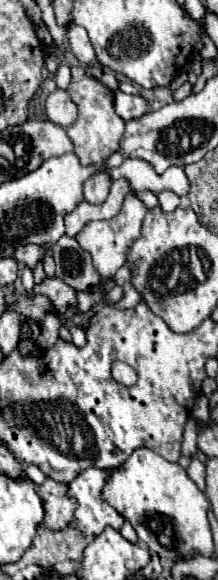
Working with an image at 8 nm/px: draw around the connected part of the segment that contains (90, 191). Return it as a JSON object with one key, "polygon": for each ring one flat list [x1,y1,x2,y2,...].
{"polygon":[[101,169,97,175,93,175,91,179,85,181,85,189,83,189,85,201,91,205,99,205,107,199,109,189,111,189,111,179,105,173,105,169]]}

